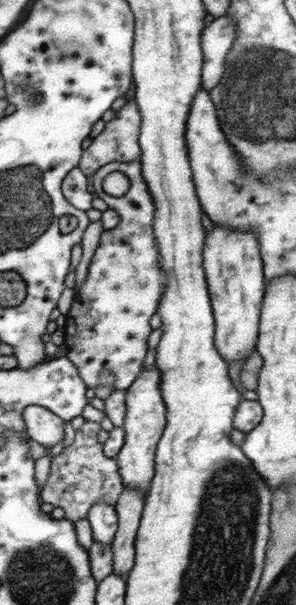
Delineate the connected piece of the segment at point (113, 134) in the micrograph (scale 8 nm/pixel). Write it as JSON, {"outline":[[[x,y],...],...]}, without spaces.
{"outline":[[[135,101],[125,103],[114,112],[115,118],[107,122],[103,131],[83,151],[78,167],[93,176],[110,162],[131,162],[140,158],[139,144],[141,115]]]}

